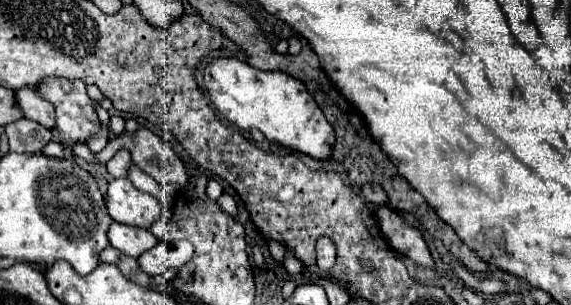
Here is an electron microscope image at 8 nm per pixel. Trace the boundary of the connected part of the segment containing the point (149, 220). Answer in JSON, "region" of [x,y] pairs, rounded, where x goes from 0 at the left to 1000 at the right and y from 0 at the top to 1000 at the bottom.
{"region":[[[200,587],[189,607],[186,679],[200,725],[231,744],[266,744],[280,718],[284,666],[277,646],[242,626],[224,587]]]}

